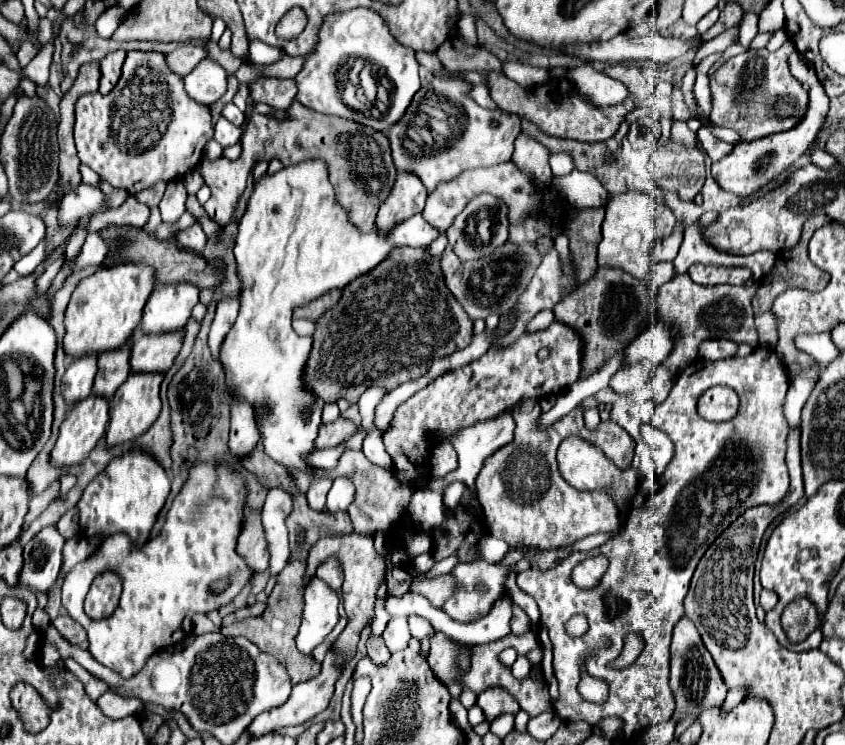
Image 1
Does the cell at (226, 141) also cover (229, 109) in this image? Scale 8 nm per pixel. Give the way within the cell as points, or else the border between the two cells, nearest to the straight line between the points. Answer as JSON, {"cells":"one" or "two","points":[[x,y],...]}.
{"cells":"two","points":[[222,116],[225,119],[228,119],[231,123],[233,123],[233,125],[236,125],[237,127],[241,128]]}

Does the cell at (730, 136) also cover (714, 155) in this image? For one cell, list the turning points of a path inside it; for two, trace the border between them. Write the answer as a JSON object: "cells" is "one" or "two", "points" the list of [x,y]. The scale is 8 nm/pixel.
{"cells":"two","points":[[703,126],[709,126],[719,139],[734,146]]}

